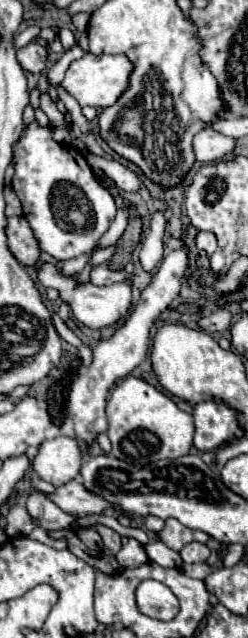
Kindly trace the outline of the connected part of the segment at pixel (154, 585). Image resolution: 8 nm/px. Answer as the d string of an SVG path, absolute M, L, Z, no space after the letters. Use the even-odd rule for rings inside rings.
M143 580L139 584L137 606L145 616L165 622L175 618L175 614L179 612L179 600L175 598L175 594L171 594L167 586L155 580Z

